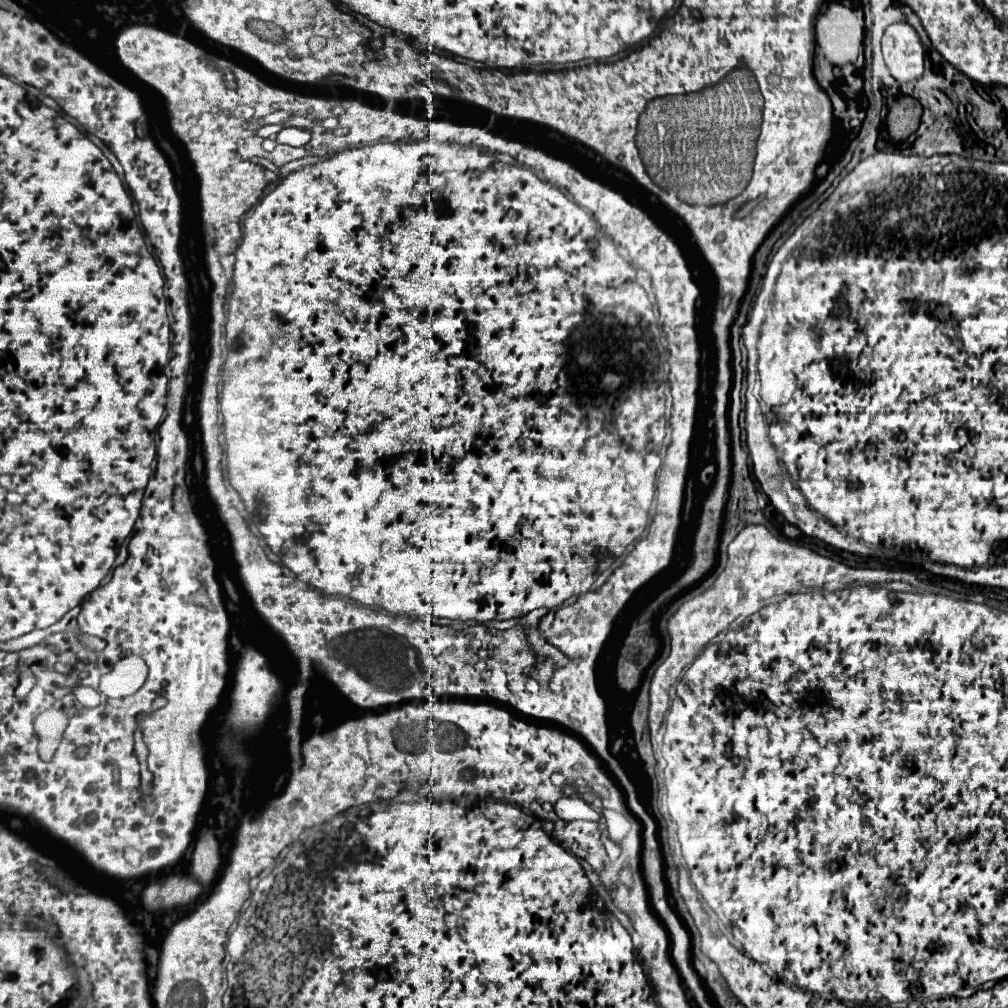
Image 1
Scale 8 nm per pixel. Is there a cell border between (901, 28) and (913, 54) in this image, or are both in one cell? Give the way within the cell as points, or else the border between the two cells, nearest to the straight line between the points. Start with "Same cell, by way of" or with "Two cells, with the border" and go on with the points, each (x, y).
Same cell, by way of (900, 57)

